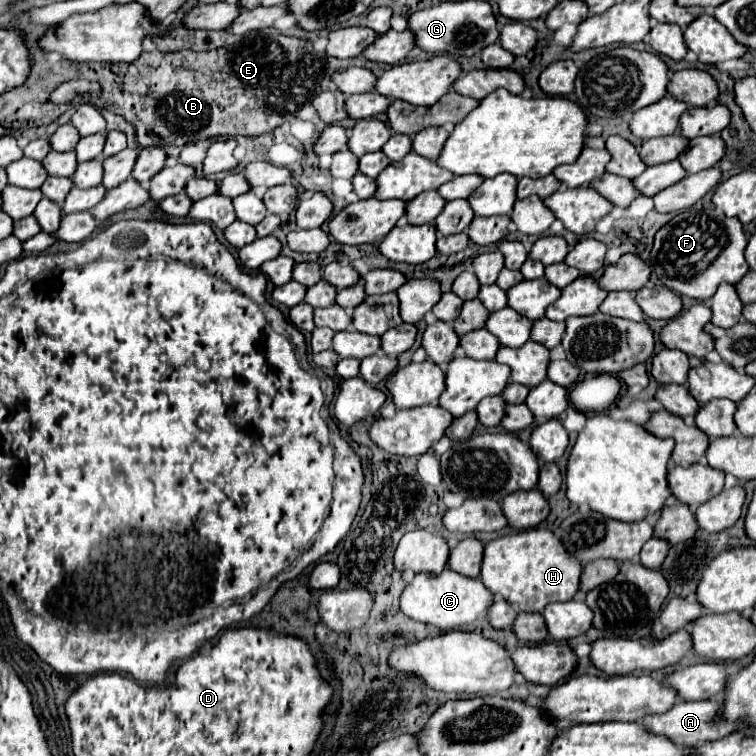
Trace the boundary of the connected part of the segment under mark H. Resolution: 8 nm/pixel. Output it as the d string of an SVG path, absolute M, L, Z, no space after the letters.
M530 528L484 544L480 572L482 584L492 594L500 594L518 612L540 612L552 602L572 600L578 592L580 574L580 562L576 562L576 558L568 558L560 540L546 528Z

